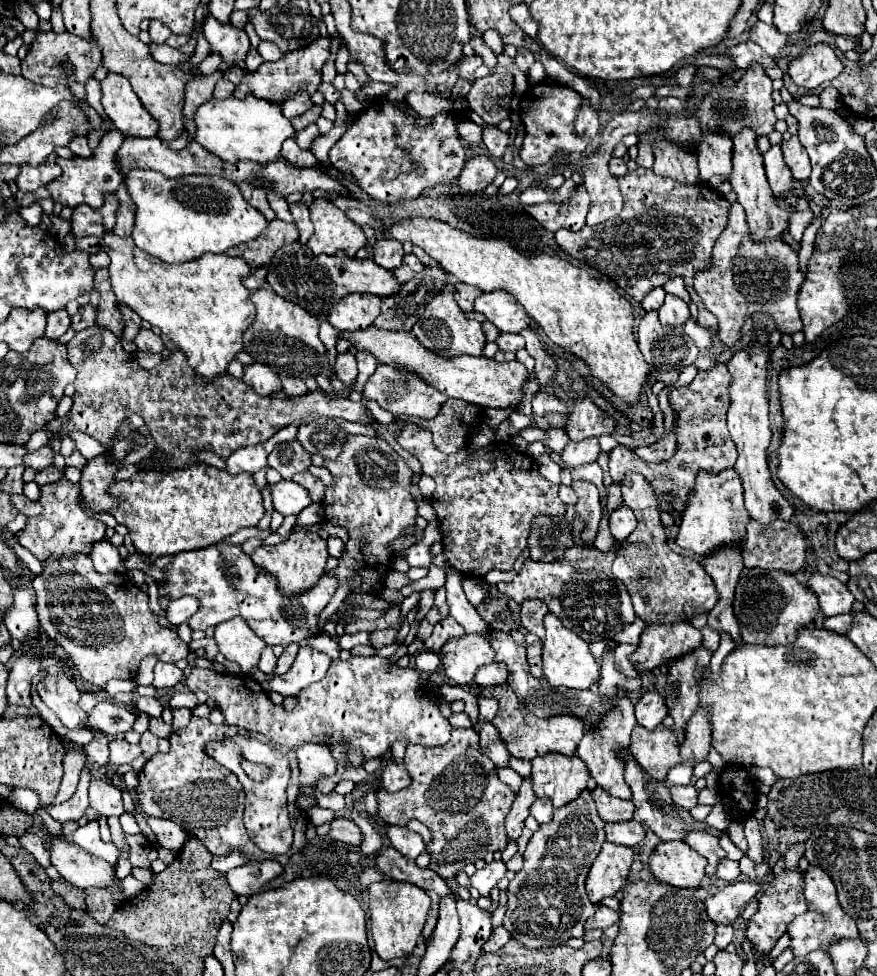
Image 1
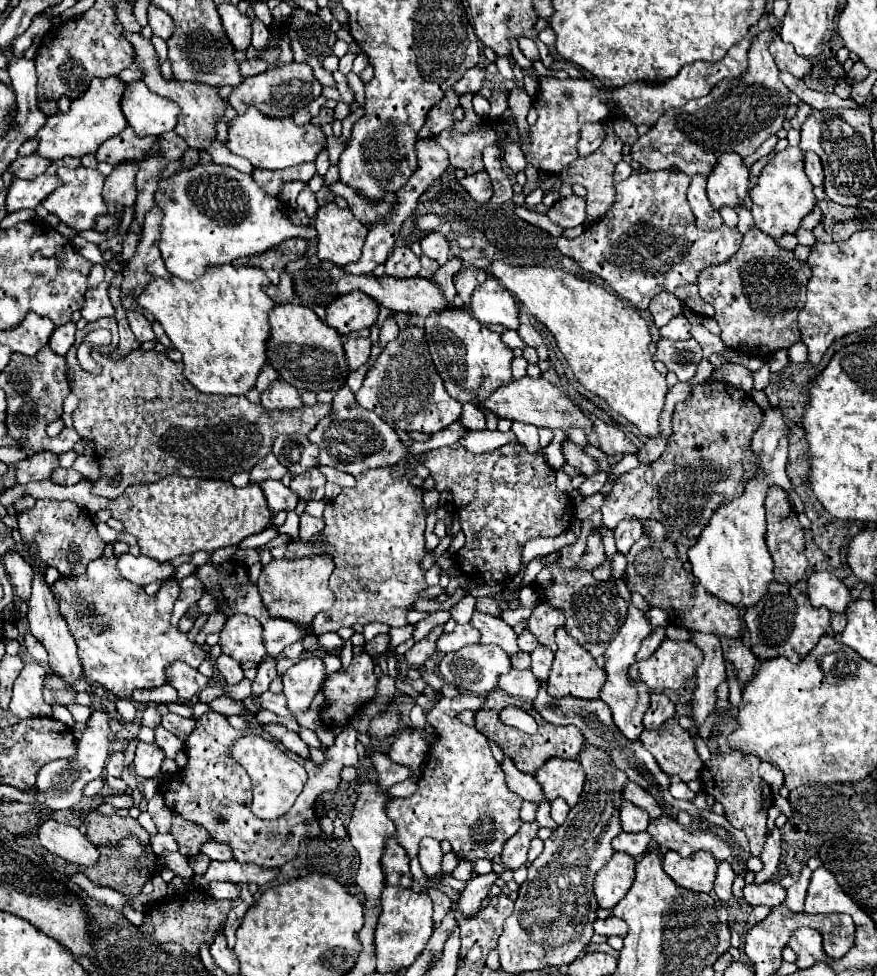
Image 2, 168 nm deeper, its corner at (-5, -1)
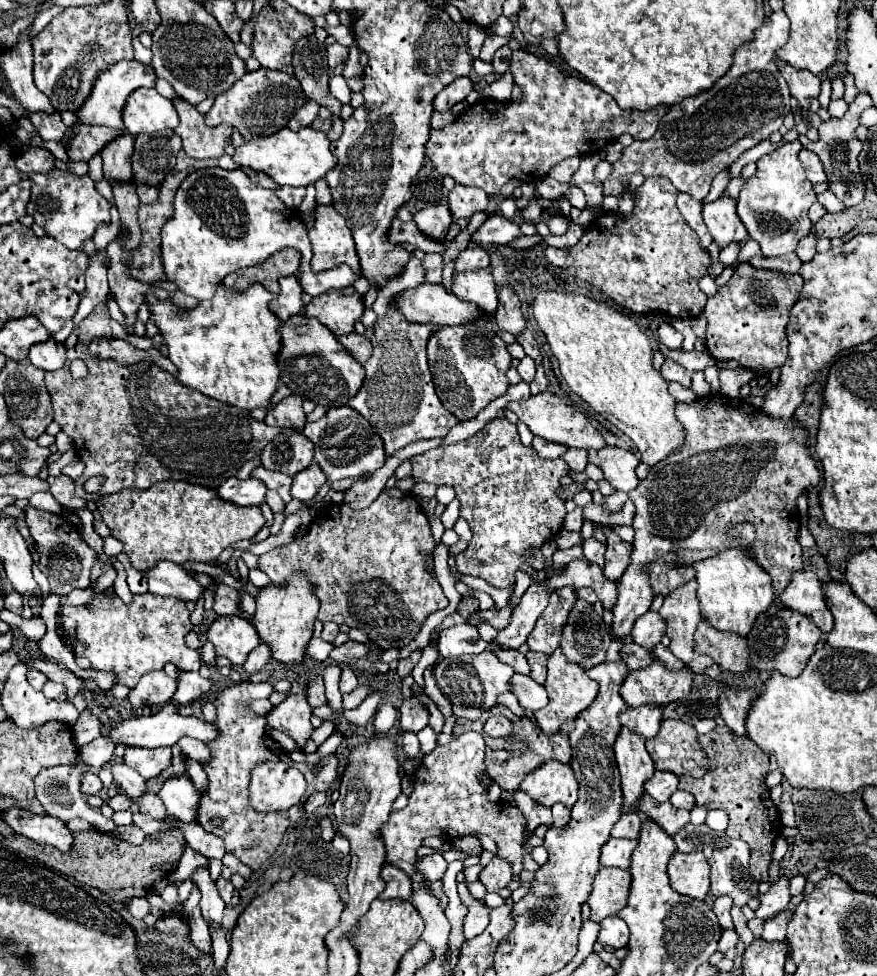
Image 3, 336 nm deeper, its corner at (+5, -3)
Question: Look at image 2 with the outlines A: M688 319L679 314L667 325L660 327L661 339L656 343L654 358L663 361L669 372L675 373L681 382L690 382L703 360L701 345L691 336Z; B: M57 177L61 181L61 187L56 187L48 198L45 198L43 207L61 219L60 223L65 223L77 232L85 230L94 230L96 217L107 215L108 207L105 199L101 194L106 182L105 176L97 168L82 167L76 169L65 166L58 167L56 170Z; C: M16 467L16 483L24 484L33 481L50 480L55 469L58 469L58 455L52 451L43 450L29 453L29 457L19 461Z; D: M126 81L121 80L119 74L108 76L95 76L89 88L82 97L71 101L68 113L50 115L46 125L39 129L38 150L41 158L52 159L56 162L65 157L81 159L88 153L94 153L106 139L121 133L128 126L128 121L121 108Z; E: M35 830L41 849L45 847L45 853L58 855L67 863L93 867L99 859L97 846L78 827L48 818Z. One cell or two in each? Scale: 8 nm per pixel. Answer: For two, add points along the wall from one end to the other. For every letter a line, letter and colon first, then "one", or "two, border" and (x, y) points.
A: two, border (662, 338), (675, 341), (692, 338)
B: one
C: one
D: one
E: one

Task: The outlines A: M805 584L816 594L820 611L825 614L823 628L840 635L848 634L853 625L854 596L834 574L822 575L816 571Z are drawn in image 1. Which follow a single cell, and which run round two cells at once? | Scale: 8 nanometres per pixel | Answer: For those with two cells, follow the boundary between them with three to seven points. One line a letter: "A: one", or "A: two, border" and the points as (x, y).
A: two, border (852, 613), (848, 611), (825, 617)

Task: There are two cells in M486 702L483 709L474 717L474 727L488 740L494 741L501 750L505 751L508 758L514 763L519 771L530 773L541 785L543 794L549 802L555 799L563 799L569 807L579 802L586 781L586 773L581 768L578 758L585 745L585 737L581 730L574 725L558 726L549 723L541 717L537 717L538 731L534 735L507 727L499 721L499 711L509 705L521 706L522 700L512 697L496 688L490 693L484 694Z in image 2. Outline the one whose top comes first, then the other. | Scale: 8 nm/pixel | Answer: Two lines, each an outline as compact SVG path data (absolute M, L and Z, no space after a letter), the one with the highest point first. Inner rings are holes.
M496 688L490 693L484 694L486 702L483 709L478 711L474 717L474 727L478 729L481 734L484 734L488 740L494 741L501 750L505 751L508 758L514 763L519 771L523 773L530 773L535 775L537 770L552 757L562 757L565 759L578 760L583 745L585 745L585 737L581 730L574 725L558 726L549 723L541 717L537 717L539 723L538 731L534 735L527 734L523 731L514 729L514 727L507 727L499 721L499 711L508 707L509 705L521 706L522 700L512 697L504 693L502 690Z
M562 757L549 759L534 777L549 802L560 798L572 808L579 802L586 781L586 773L579 761Z

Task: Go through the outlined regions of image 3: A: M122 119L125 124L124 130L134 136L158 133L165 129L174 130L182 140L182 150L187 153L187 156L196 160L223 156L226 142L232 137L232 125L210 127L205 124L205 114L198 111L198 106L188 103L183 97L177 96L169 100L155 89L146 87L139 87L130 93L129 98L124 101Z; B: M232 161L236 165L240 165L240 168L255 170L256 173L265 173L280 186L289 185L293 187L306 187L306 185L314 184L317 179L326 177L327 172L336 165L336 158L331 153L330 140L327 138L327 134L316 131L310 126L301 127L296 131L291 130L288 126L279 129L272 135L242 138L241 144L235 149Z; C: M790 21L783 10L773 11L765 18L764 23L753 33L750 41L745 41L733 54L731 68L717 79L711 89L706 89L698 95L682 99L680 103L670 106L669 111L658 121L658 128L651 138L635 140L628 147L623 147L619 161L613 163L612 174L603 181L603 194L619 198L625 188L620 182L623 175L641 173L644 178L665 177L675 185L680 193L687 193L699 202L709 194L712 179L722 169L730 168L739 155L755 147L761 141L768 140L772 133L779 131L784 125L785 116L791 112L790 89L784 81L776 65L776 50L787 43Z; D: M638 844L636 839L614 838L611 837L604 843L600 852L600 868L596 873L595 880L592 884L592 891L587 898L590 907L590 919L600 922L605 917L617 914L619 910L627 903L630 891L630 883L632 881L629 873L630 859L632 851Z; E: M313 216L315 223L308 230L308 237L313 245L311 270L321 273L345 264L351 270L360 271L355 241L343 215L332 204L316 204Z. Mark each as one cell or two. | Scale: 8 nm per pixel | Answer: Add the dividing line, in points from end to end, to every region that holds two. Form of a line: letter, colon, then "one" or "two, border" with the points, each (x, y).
A: two, border (172, 100), (179, 119), (174, 130)
B: one
C: one
D: two, border (600, 866), (618, 866), (627, 870)
E: one

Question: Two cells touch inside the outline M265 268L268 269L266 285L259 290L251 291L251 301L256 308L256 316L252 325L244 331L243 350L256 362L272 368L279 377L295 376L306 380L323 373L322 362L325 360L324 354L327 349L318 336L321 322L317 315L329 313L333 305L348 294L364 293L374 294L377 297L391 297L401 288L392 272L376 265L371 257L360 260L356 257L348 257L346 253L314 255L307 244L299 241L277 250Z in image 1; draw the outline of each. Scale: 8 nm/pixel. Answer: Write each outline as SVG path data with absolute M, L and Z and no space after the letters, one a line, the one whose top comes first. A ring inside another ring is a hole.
M299 241L277 250L265 268L268 269L265 283L270 289L315 317L320 313L329 313L333 305L348 294L364 293L391 297L401 288L392 272L376 265L371 257L360 260L348 257L346 253L314 255L307 244Z
M268 285L251 291L251 301L256 308L254 322L243 334L243 350L256 362L272 368L279 377L295 376L306 380L323 373L322 365L327 350L320 341L318 317L310 315L301 306L278 296Z

